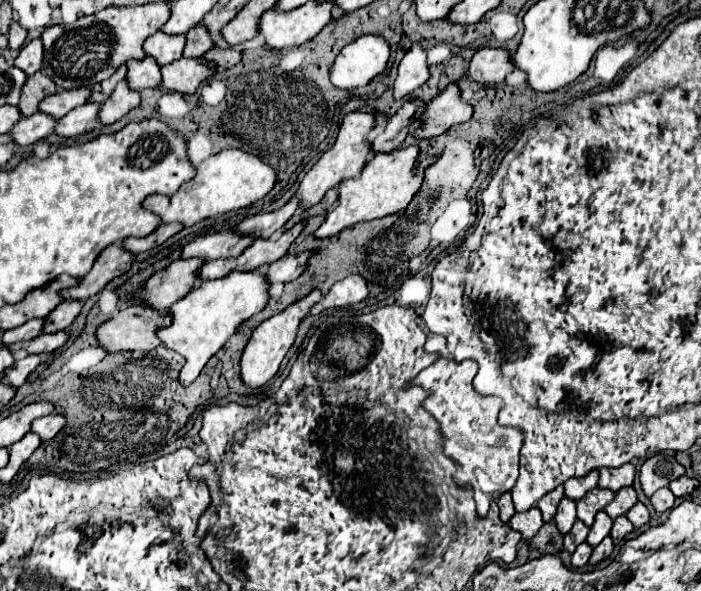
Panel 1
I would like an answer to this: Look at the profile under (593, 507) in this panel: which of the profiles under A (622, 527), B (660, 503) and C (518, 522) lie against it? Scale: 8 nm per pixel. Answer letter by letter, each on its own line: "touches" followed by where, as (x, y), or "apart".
A: apart
B: apart
C: apart

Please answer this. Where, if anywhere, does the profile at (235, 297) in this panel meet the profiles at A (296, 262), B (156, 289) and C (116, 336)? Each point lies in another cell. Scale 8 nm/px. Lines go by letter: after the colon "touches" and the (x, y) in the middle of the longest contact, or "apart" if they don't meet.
A: touches (267, 276)
B: touches (185, 295)
C: touches (158, 336)

